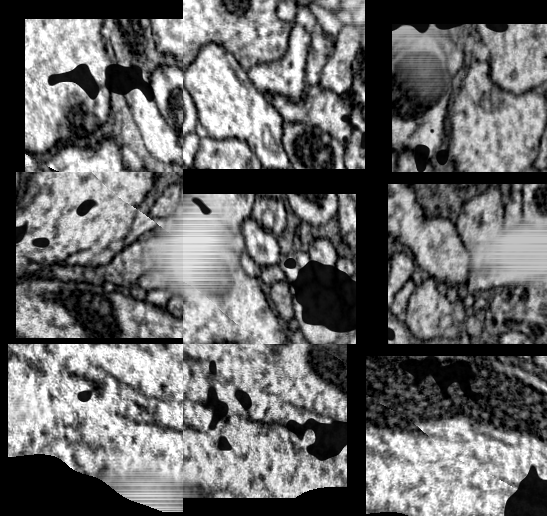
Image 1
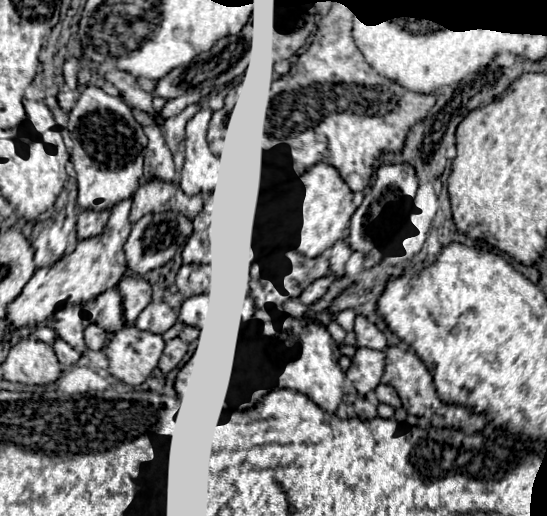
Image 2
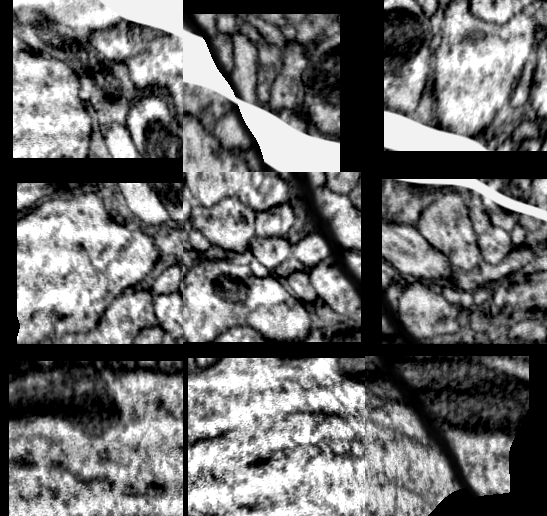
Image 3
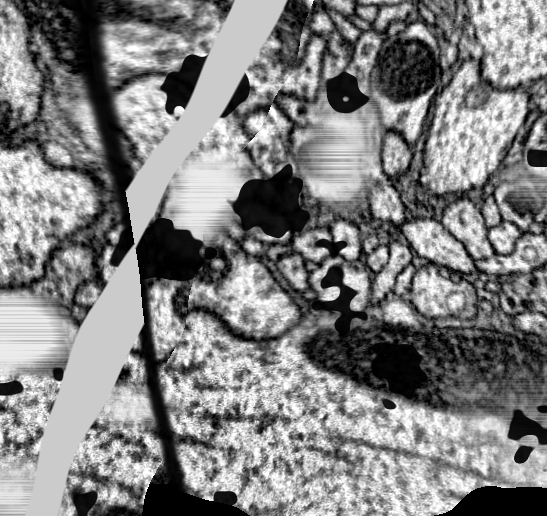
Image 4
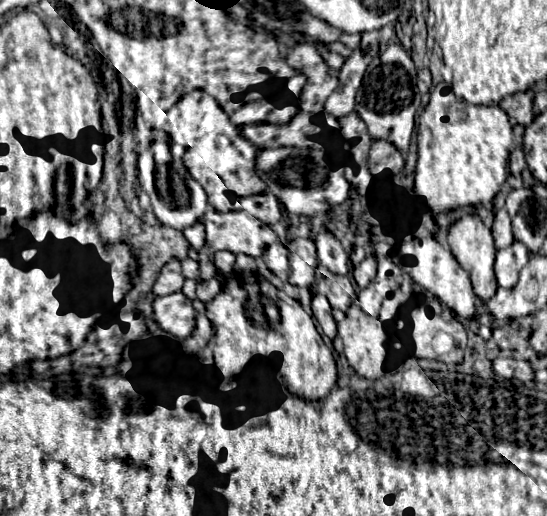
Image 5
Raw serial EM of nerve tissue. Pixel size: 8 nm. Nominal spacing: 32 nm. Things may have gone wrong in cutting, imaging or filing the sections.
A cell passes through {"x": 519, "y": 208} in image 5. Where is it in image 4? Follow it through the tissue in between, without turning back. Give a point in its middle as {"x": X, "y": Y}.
{"x": 518, "y": 205}

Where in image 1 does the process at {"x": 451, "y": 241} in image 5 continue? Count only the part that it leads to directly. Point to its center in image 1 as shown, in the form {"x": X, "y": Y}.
{"x": 481, "y": 220}

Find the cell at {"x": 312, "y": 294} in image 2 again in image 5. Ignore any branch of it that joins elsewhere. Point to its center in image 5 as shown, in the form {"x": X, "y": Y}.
{"x": 225, "y": 260}

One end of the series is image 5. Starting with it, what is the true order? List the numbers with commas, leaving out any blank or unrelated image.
5, 4, 1, 3, 2

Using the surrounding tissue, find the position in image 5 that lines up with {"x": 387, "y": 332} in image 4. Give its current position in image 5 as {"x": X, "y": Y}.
{"x": 405, "y": 401}

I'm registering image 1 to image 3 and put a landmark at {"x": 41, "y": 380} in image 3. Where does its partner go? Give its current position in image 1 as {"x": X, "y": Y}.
{"x": 53, "y": 284}

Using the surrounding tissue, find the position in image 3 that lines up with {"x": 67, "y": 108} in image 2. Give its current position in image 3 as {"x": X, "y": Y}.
{"x": 428, "y": 7}

